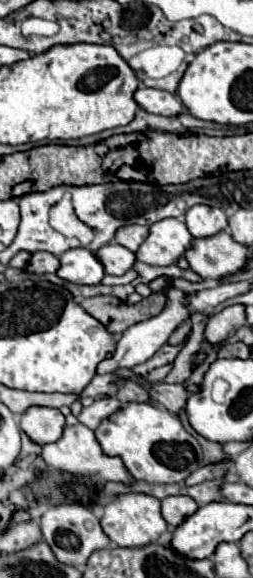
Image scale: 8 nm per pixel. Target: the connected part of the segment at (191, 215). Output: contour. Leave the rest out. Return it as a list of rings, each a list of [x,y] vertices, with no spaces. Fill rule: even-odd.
[[[194,205],[186,211],[186,227],[194,237],[212,237],[228,227],[228,219],[218,207]]]

